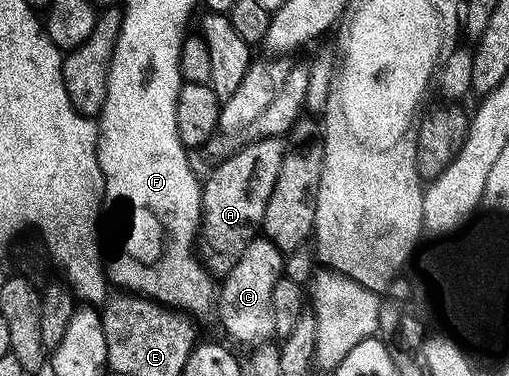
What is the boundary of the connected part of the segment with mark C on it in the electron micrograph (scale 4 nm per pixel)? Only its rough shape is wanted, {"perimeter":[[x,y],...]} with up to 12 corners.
{"perimeter":[[253,238],[224,275],[217,318],[254,348],[274,337],[283,251]]}

